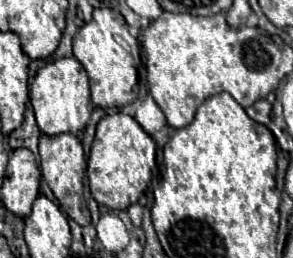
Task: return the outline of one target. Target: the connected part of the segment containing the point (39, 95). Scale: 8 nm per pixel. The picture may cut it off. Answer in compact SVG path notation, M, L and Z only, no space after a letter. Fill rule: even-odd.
M74 56L48 62L44 68L38 70L38 74L32 82L30 102L34 108L36 124L42 134L58 136L58 134L82 132L86 128L86 124L90 122L90 114L92 114L90 84L88 84L86 70Z

